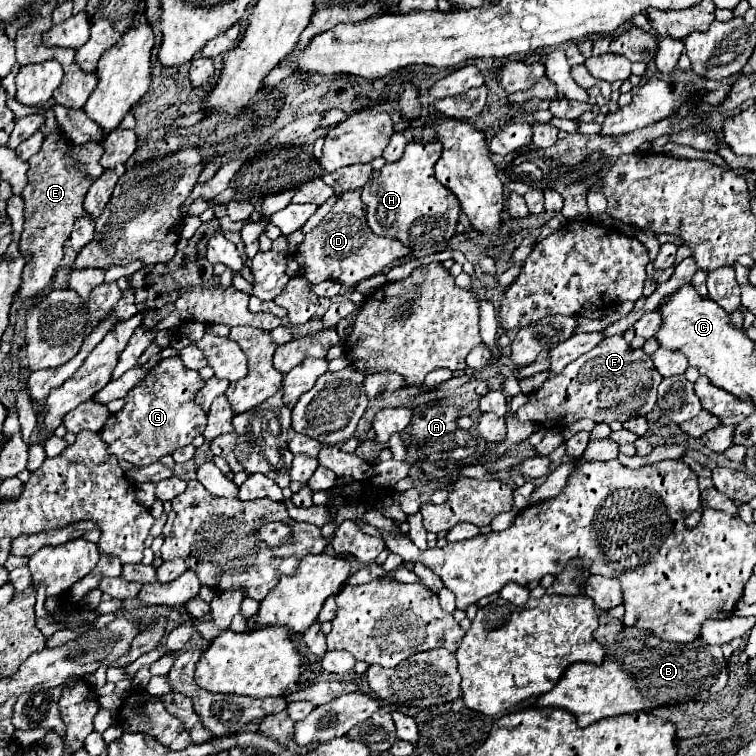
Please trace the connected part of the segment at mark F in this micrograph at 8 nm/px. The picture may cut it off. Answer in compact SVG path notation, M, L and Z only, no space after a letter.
M613 335L597 349L569 363L561 373L551 373L543 387L529 395L529 401L517 411L519 421L533 421L547 429L563 429L577 419L589 417L597 423L627 421L647 415L655 407L657 387L663 381L643 349L631 349L623 335Z

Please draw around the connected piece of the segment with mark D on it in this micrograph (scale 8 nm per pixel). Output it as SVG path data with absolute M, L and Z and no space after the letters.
M347 191L343 193L333 209L325 215L325 219L305 235L303 245L297 249L297 255L301 255L301 275L311 283L323 283L323 281L337 281L347 289L353 289L359 281L365 281L373 275L379 275L387 265L391 265L397 259L409 257L411 249L403 245L399 239L379 237L369 231L365 213L363 213L363 201L359 197L359 191Z

